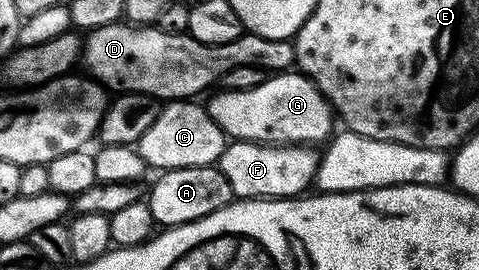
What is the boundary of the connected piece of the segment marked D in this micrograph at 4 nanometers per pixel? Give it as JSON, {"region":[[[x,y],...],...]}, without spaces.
{"region":[[[115,22],[89,29],[85,33],[84,43],[80,48],[80,60],[91,77],[99,84],[115,93],[139,92],[145,96],[169,102],[197,97],[197,92],[205,90],[209,84],[217,85],[222,75],[236,66],[257,64],[271,66],[290,66],[294,64],[294,45],[290,40],[266,40],[262,36],[243,34],[227,44],[201,44],[195,36],[181,32],[166,32],[157,26],[135,26],[129,22]]]}

